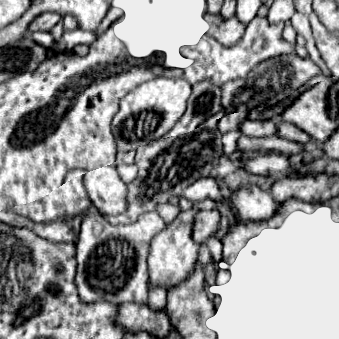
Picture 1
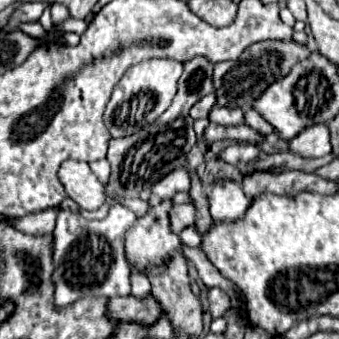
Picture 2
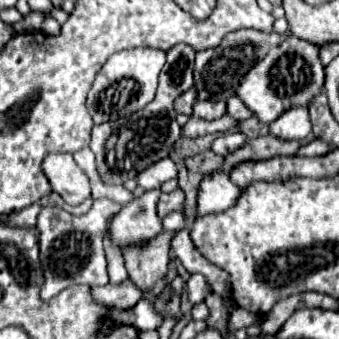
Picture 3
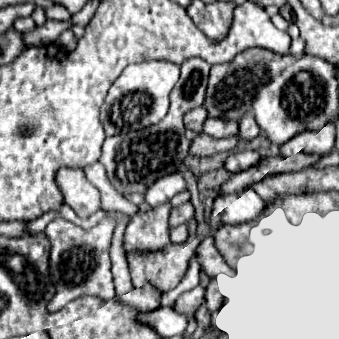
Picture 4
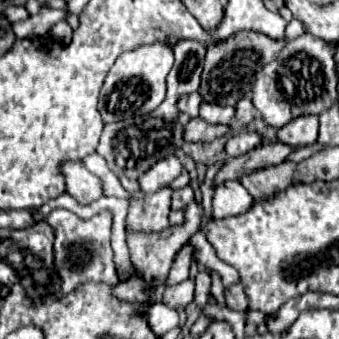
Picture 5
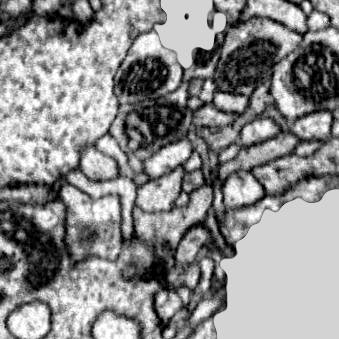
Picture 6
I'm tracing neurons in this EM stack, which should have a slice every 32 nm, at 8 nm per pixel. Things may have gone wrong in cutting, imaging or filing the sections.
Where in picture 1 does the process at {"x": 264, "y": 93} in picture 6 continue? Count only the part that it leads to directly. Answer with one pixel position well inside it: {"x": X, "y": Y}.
{"x": 288, "y": 131}

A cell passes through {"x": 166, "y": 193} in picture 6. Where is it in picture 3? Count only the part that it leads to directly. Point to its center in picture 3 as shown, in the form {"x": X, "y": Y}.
{"x": 136, "y": 225}

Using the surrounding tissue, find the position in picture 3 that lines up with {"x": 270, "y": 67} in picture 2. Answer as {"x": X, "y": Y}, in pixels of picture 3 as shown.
{"x": 248, "y": 55}

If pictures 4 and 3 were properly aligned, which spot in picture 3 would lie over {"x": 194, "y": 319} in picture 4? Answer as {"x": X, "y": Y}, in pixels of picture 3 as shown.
{"x": 175, "y": 311}

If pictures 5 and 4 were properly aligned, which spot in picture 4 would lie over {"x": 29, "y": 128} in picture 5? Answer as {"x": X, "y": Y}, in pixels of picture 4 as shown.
{"x": 32, "y": 136}

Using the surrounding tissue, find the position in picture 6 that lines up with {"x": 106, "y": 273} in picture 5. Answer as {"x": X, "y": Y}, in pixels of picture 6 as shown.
{"x": 112, "y": 254}

